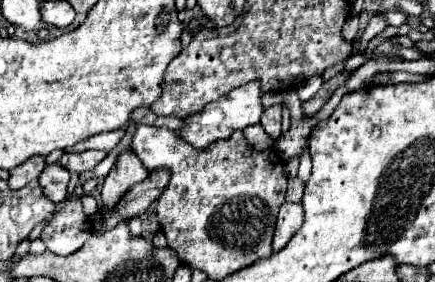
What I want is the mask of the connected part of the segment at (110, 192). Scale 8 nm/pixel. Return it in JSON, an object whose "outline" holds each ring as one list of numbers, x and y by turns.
{"outline":[[126,151,120,153,102,185,102,207,106,211,114,211,118,201,122,201,122,197,146,177,148,171,144,171,144,165,140,163,140,159,136,159,134,151,132,155,128,155]]}

